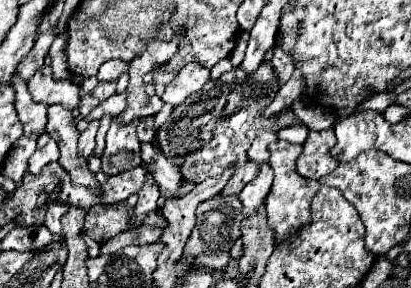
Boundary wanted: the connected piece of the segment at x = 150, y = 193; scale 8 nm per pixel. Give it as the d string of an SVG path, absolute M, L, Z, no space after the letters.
M147 173L147 183L143 185L143 189L139 193L137 207L133 209L133 215L137 217L137 223L141 223L149 213L153 213L155 209L159 209L157 199L159 199L159 189L157 189L155 179L151 177L151 173Z

